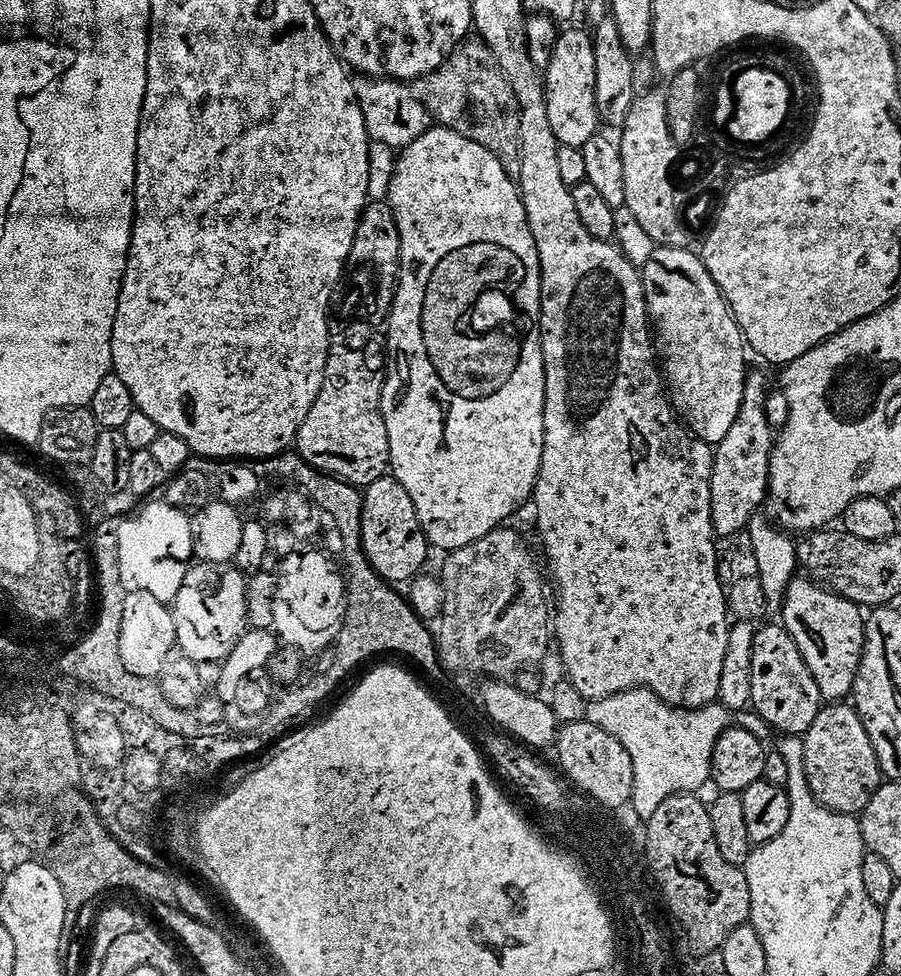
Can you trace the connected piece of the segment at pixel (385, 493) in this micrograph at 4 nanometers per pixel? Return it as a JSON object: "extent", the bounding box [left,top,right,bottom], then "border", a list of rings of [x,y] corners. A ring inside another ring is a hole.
{"extent":[360,475,430,582],"border":[[[381,475],[373,484],[367,485],[362,492],[360,518],[360,542],[364,553],[368,555],[372,568],[389,582],[396,580],[411,581],[425,570],[430,545],[420,529],[414,506],[406,490],[391,475]]]}

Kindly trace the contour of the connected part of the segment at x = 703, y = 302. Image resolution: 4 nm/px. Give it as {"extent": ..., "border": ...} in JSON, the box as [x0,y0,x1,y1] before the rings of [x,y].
{"extent":[642,256,738,446],"border":[[[696,256],[689,258],[688,269],[650,261],[642,268],[642,279],[644,292],[650,292],[654,298],[644,298],[644,301],[648,310],[656,310],[658,306],[658,312],[648,312],[654,314],[650,328],[665,356],[663,367],[671,383],[667,397],[677,417],[697,440],[717,446],[738,416],[736,368],[732,365],[732,344],[728,341],[737,326],[720,287],[708,273],[703,259]]]}

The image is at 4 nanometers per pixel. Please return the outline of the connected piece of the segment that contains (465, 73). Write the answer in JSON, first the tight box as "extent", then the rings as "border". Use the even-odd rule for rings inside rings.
{"extent":[414,38,517,162],"border":[[[468,38],[457,44],[440,68],[415,81],[414,95],[437,125],[462,134],[462,138],[470,138],[470,142],[478,142],[478,146],[486,146],[486,150],[505,162],[517,155],[516,99],[508,79],[483,40]]]}

